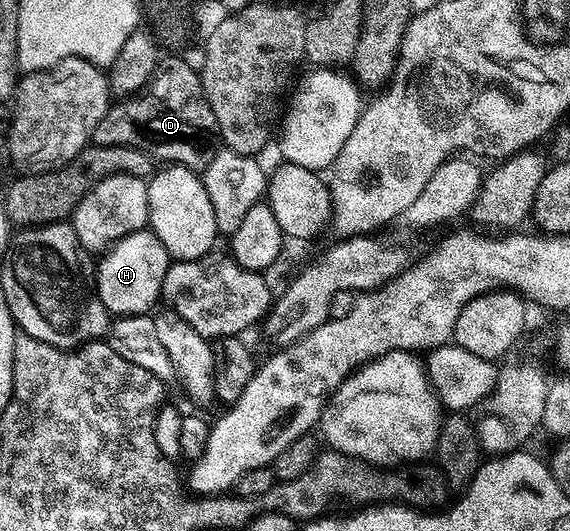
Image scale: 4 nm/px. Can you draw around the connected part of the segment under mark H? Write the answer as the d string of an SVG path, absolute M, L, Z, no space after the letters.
M141 231L126 235L97 261L100 262L96 265L94 292L109 314L116 317L137 317L139 313L151 314L157 308L156 300L161 300L162 283L166 279L170 258L166 247L162 247L153 233Z

